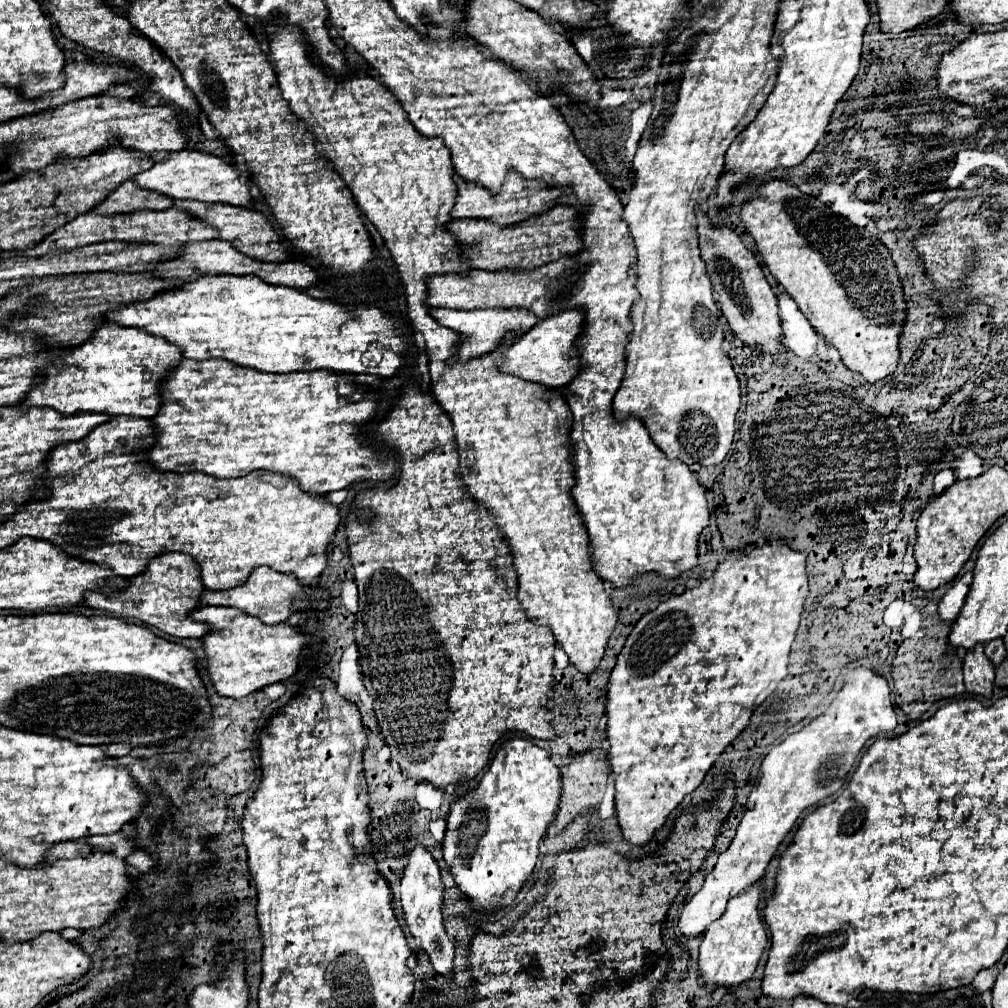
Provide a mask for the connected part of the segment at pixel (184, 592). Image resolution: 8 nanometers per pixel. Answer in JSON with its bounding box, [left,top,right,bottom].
[84,552,210,638]

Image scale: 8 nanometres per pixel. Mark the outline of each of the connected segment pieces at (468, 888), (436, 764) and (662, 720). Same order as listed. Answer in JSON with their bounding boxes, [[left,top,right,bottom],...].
[[442,738,560,910],[346,380,556,788],[606,540,808,846]]

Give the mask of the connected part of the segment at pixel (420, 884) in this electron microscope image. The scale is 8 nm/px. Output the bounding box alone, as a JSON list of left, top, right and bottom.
[400,844,454,978]

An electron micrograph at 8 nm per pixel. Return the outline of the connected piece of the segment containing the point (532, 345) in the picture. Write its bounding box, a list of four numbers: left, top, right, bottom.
[500,312,580,388]

